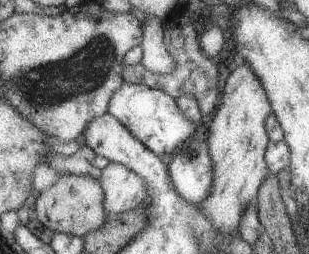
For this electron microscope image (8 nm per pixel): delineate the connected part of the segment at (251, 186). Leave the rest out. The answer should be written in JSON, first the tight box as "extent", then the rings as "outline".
{"extent":[199,63,273,237],"outline":[[[246,63],[234,69],[230,73],[230,77],[226,79],[226,85],[222,89],[222,103],[220,103],[216,114],[214,113],[214,119],[209,128],[210,135],[208,135],[207,145],[213,162],[213,189],[210,196],[199,204],[202,212],[223,236],[228,237],[234,234],[238,236],[237,228],[243,212],[251,204],[257,204],[257,192],[269,175],[265,154],[271,141],[267,135],[266,121],[272,113],[273,110],[266,91],[249,65]]]}

